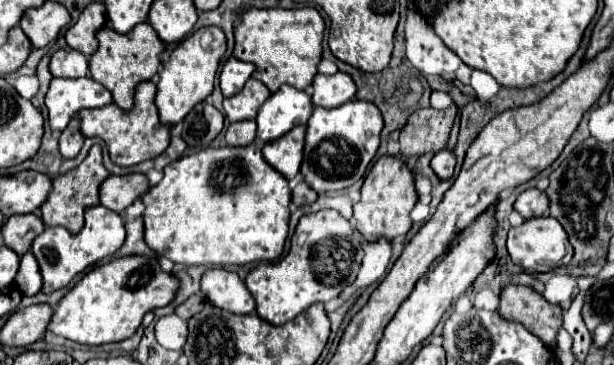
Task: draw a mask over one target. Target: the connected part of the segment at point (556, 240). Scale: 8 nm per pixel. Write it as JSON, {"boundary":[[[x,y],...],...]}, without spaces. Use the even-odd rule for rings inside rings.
{"boundary":[[[540,217],[540,219],[528,219],[518,227],[512,227],[508,233],[508,253],[510,259],[520,265],[522,269],[534,269],[534,271],[552,271],[560,265],[568,265],[574,257],[574,249],[568,241],[568,235],[564,227],[554,217]]]}

